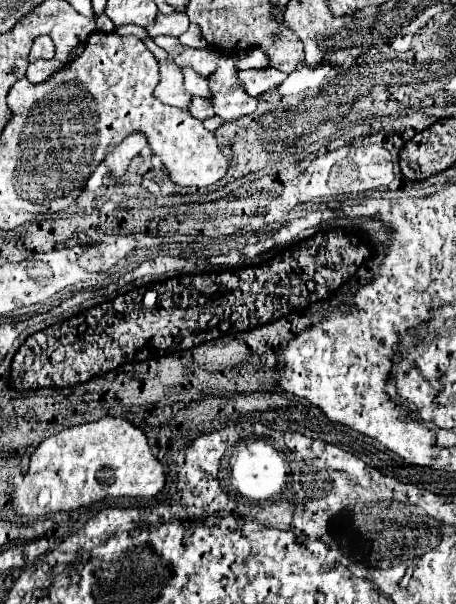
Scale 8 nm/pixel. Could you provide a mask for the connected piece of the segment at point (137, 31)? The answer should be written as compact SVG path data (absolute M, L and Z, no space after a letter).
M135 24L117 26L114 32L116 32L119 35L134 35L140 40L145 40L150 38L145 28Z

